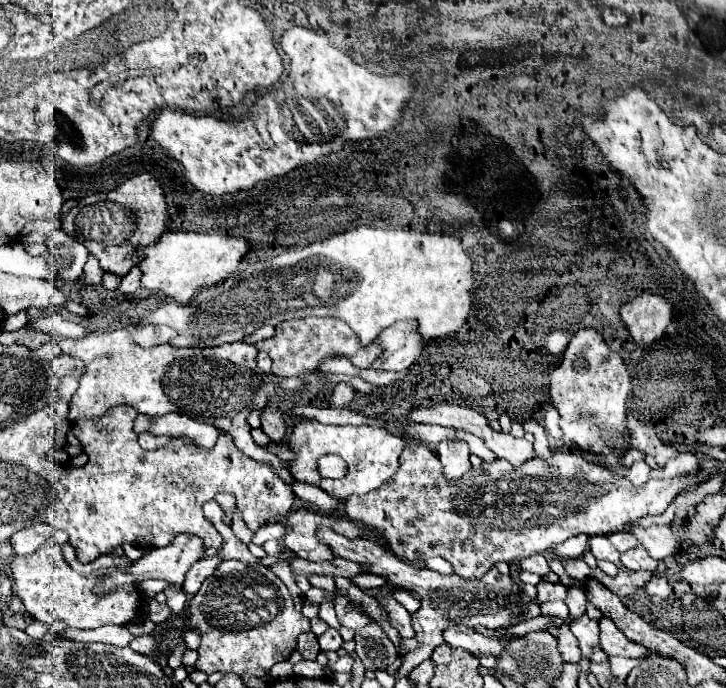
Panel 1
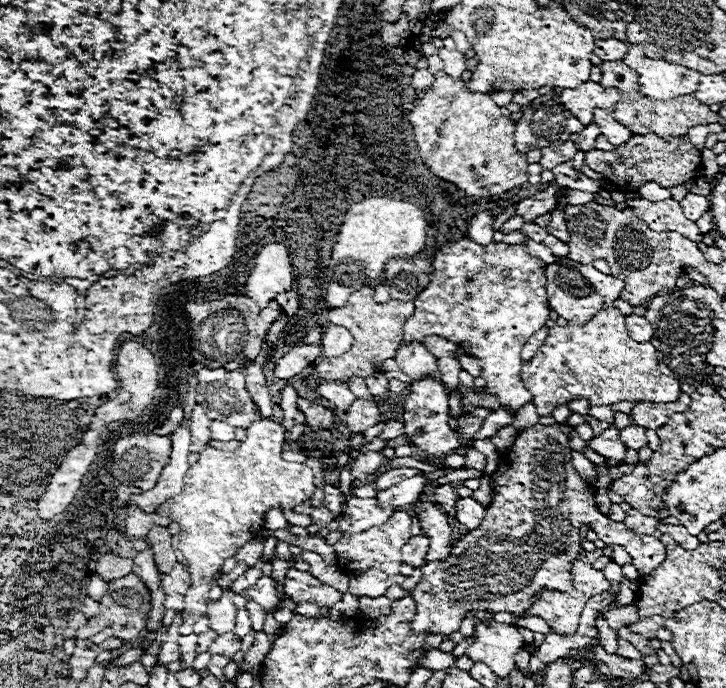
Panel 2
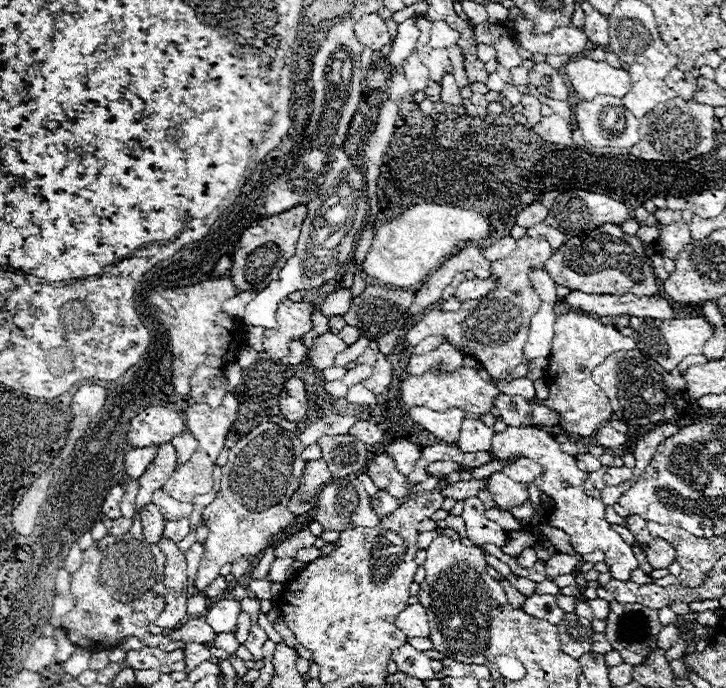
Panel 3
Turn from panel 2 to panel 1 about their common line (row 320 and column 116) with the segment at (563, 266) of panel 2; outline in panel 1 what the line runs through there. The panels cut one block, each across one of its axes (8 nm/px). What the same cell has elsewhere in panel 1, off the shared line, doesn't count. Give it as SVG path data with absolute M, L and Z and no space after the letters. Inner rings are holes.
M180 534L176 540L172 540L170 546L164 546L164 548L152 548L148 554L144 554L138 562L132 562L130 568L112 568L108 580L102 582L100 588L108 590L108 588L118 588L120 584L122 586L138 586L142 580L148 580L148 578L162 578L162 580L168 580L168 582L174 582L174 584L182 584L184 582L184 576L188 572L188 568L192 568L192 564L196 560L200 560L204 556L206 548L200 540L200 536L188 536L188 534Z

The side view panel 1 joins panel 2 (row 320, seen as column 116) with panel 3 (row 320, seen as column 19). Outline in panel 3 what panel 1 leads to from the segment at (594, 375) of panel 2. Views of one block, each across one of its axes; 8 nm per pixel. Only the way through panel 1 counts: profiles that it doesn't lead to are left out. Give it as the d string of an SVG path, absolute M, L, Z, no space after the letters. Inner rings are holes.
M568 310L562 316L558 316L556 320L556 338L552 342L552 354L550 354L550 364L546 370L546 384L548 384L548 400L538 400L534 398L532 404L544 404L550 410L560 412L560 422L558 426L566 432L576 432L584 438L594 436L594 430L598 430L602 424L606 424L614 410L610 406L608 396L604 394L604 390L600 386L594 384L592 380L592 370L604 362L604 358L616 350L634 350L636 342L632 338L624 338L620 336L620 332L614 326L602 326L596 318L592 318L590 314L584 312L576 312L576 310ZM578 332L594 332L594 334L578 334ZM598 334L598 338L596 338ZM574 348L594 348L594 362L592 366L588 364L578 364L574 362Z

